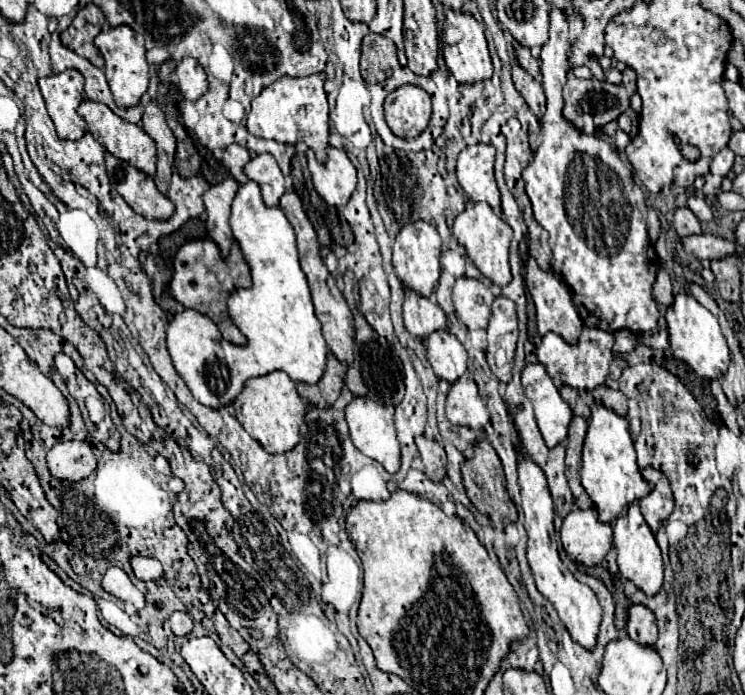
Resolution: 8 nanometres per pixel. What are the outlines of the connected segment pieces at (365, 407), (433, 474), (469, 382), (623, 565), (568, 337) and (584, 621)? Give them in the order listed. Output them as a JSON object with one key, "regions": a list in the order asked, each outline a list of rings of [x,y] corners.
{"regions":[[[[353,397],[353,401],[345,407],[345,419],[349,425],[351,441],[353,445],[367,457],[379,461],[385,471],[395,473],[399,469],[399,441],[395,437],[395,425],[393,425],[393,409],[383,407],[369,397]]],[[[425,435],[415,437],[415,443],[417,443],[419,455],[421,455],[423,465],[425,465],[425,475],[435,483],[443,481],[443,477],[447,475],[445,473],[445,465],[447,465],[445,449],[435,439],[427,439]]],[[[461,377],[451,385],[451,391],[447,395],[445,415],[453,425],[469,427],[475,431],[485,429],[489,413],[471,377]]],[[[637,503],[629,505],[629,511],[625,517],[619,517],[613,521],[613,545],[617,549],[617,565],[621,569],[621,575],[633,581],[639,589],[645,591],[645,595],[655,595],[663,585],[663,559],[661,549],[655,541],[655,535],[651,533],[647,521],[641,515],[641,509]]],[[[531,257],[525,264],[524,274],[525,284],[529,294],[532,297],[533,303],[535,303],[535,309],[537,309],[537,329],[541,335],[553,331],[557,335],[561,335],[567,343],[577,343],[579,339],[579,333],[581,333],[581,327],[583,327],[583,321],[579,319],[579,313],[571,301],[571,293],[567,289],[567,285],[561,281],[561,277],[555,273],[555,271],[543,271],[537,261]]],[[[517,445],[517,453],[519,453],[517,471],[519,471],[519,487],[521,487],[521,507],[525,513],[525,529],[529,535],[527,559],[529,559],[537,589],[541,591],[541,595],[545,595],[555,605],[571,637],[585,649],[593,649],[595,639],[597,639],[597,629],[601,623],[601,605],[595,593],[589,589],[589,585],[579,583],[559,559],[557,539],[555,539],[555,529],[553,529],[555,511],[553,511],[553,499],[547,487],[545,473],[539,469],[539,465],[535,465],[535,461],[531,461],[531,457],[527,457],[527,453],[523,453],[521,445]]]]}

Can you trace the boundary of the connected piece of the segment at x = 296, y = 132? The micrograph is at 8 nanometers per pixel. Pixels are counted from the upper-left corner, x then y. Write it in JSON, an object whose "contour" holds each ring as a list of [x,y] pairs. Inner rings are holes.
{"contour":[[[325,73],[309,77],[281,77],[271,83],[253,99],[251,113],[247,115],[247,129],[261,139],[273,139],[279,143],[303,141],[315,151],[319,161],[325,161],[325,149],[329,145],[329,105],[323,83]]]}

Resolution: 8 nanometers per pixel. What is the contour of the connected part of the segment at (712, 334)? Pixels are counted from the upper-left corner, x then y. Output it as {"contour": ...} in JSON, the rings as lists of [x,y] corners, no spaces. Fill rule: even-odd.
{"contour":[[[689,293],[673,295],[673,305],[665,311],[665,321],[669,329],[669,343],[671,351],[677,359],[685,361],[699,377],[715,379],[721,377],[729,367],[729,349],[725,337],[721,333],[717,317],[707,311],[701,303],[697,303]]]}

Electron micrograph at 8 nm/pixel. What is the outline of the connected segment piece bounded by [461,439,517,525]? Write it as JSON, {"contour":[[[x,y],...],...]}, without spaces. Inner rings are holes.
{"contour":[[[485,439],[475,445],[475,455],[473,455],[473,459],[465,461],[465,465],[461,467],[461,474],[471,503],[481,513],[489,515],[493,525],[507,525],[507,523],[517,521],[517,509],[515,509],[513,501],[509,499],[507,489],[505,489],[503,465],[499,465],[499,457],[495,457],[495,449],[491,449],[491,445],[487,445]]]}

